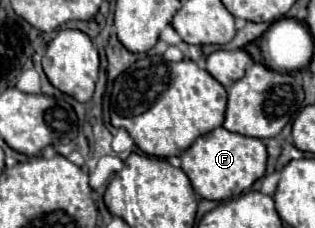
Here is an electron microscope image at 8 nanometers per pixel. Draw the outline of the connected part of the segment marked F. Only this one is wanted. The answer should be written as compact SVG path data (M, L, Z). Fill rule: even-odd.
M215 128L213 132L199 136L183 154L181 168L189 176L195 192L207 200L227 200L247 192L255 180L265 174L267 150L263 140L233 134L225 128Z

